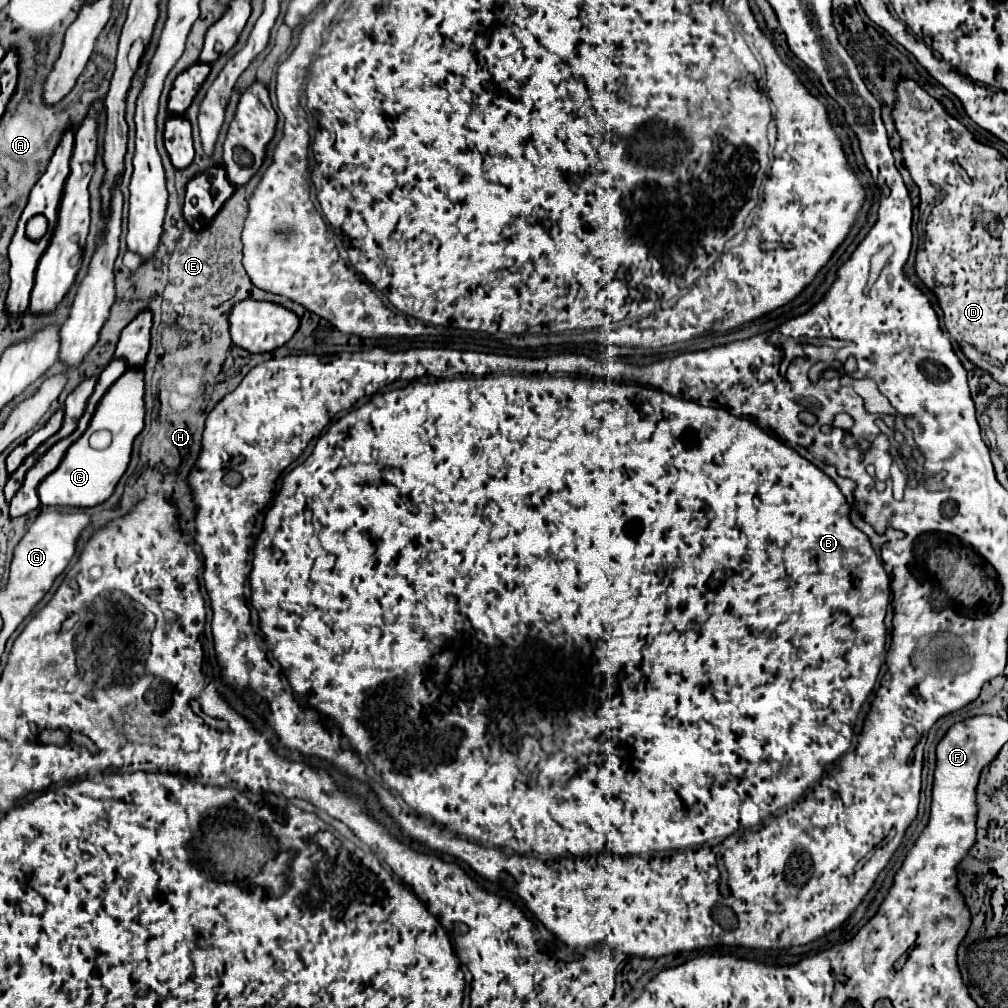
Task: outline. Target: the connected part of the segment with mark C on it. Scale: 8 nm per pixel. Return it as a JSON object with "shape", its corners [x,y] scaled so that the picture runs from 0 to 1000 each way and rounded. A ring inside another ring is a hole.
{"shape":[[[126,366],[112,382],[110,386],[102,392],[102,396],[96,402],[96,408],[86,424],[86,428],[82,430],[82,434],[78,438],[74,438],[64,453],[63,459],[59,459],[59,463],[49,469],[43,479],[39,481],[39,495],[43,503],[94,503],[102,497],[106,497],[116,481],[116,477],[120,475],[120,471],[124,469],[126,461],[128,461],[128,451],[130,451],[130,443],[134,434],[142,428],[142,412],[144,412],[144,402],[142,402],[142,368],[132,368]],[[106,426],[112,432],[112,438],[106,445],[92,445],[88,441],[88,432],[94,428]]]}

